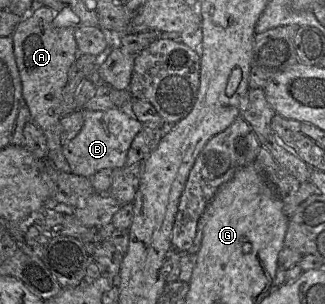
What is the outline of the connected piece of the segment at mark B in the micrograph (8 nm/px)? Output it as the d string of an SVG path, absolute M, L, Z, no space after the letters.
M118 108L106 111L84 110L83 117L84 124L80 132L62 145L62 153L70 166L70 173L92 177L102 170L123 168L131 143L142 130L143 124L130 113Z

